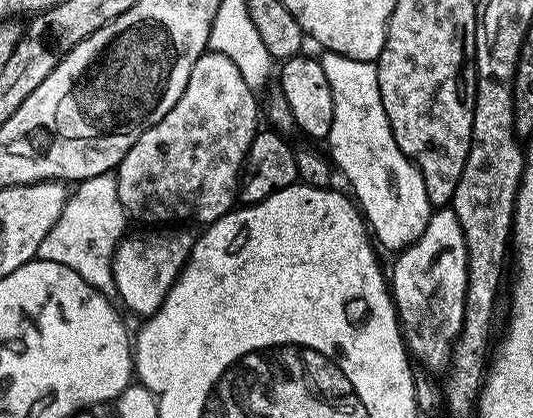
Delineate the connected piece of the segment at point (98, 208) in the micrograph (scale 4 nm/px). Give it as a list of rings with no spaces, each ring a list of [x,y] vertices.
[[[115,173],[97,175],[93,179],[78,182],[70,190],[67,203],[61,211],[61,219],[53,225],[53,231],[41,239],[38,260],[62,263],[77,271],[85,283],[89,283],[106,297],[116,296],[114,281],[115,249],[128,232],[129,218],[121,199],[117,195]]]

